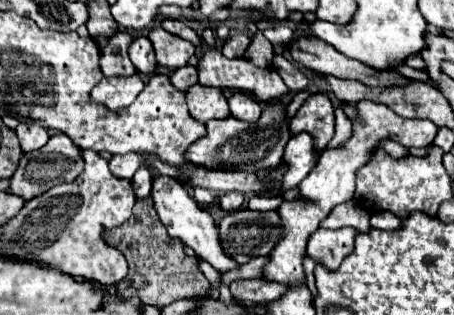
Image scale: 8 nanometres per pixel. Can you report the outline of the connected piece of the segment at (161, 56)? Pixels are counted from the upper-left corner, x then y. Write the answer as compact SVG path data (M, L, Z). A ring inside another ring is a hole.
M160 25L152 27L152 31L148 33L148 39L152 41L152 47L156 51L158 65L162 65L170 71L184 67L196 51L196 47L190 41L180 39L180 37L164 31Z

